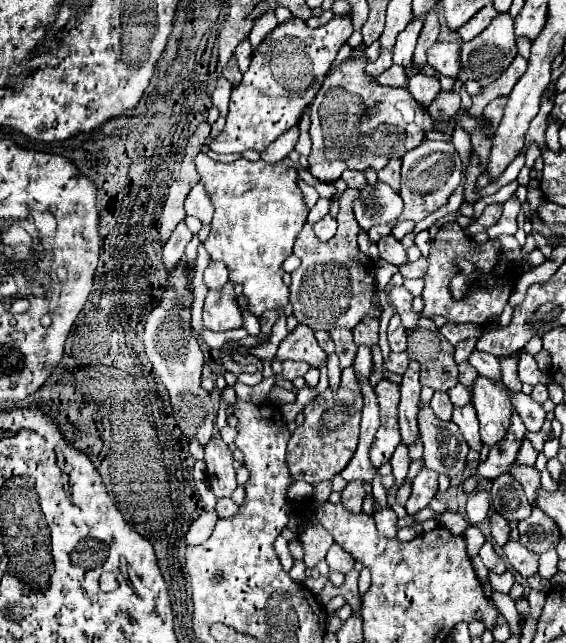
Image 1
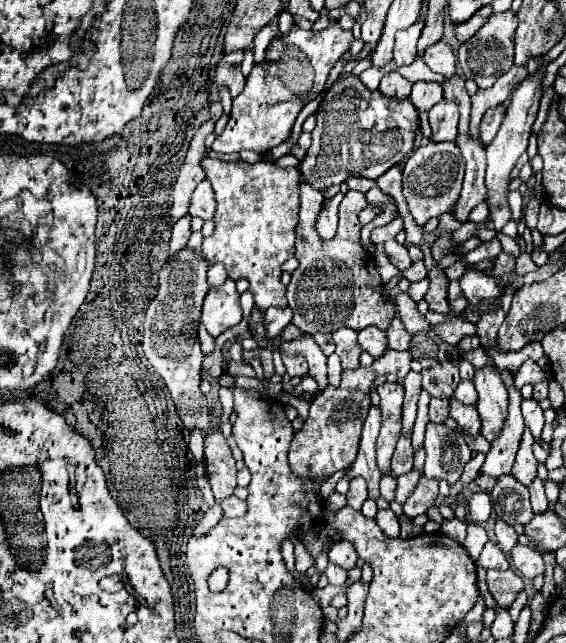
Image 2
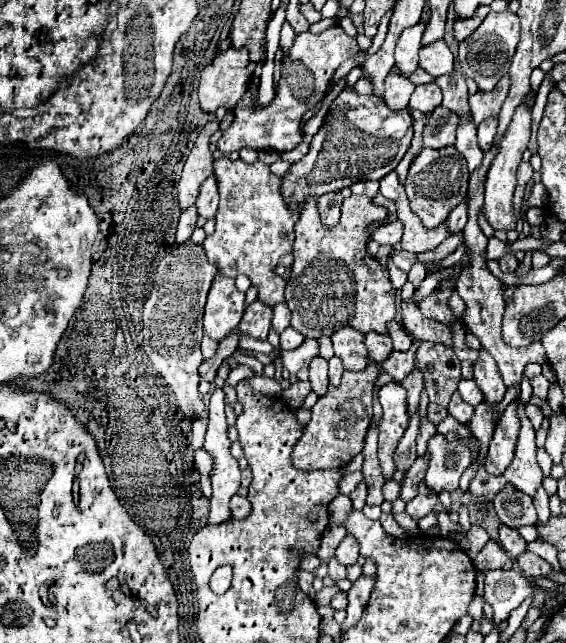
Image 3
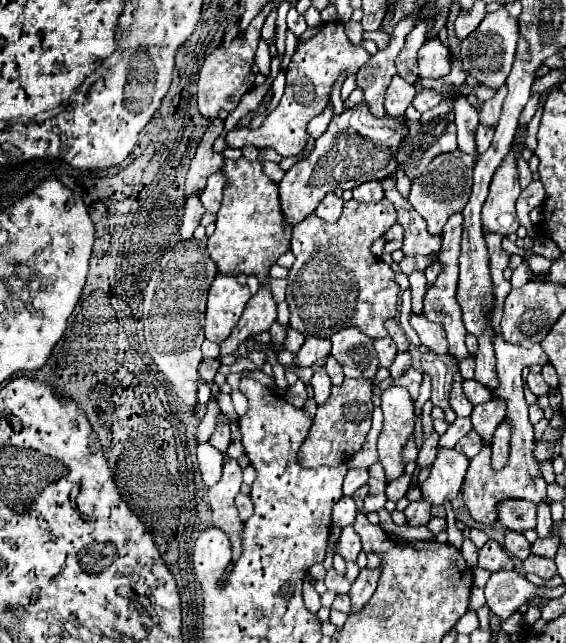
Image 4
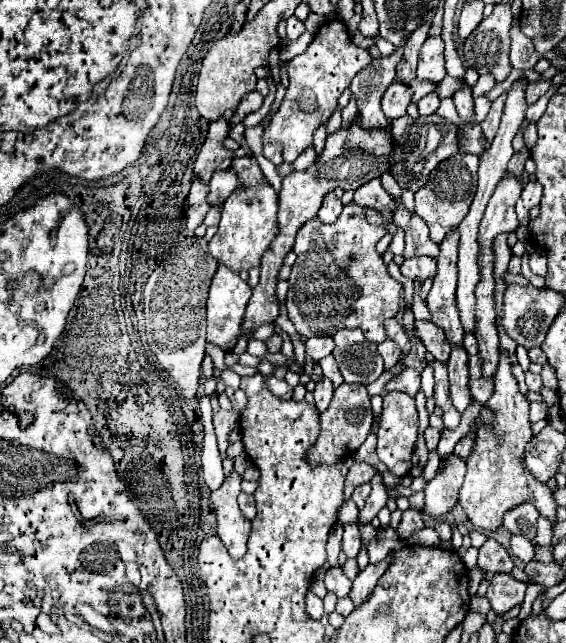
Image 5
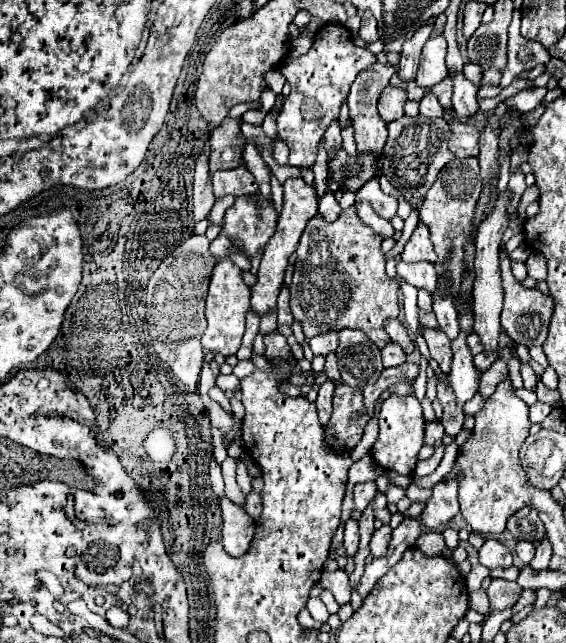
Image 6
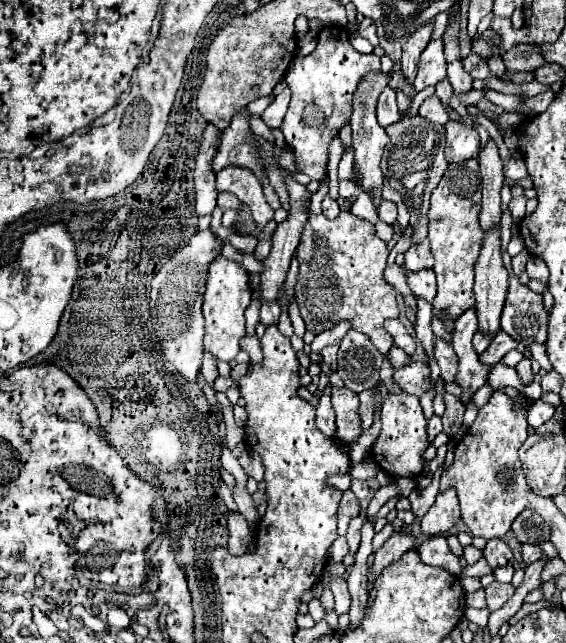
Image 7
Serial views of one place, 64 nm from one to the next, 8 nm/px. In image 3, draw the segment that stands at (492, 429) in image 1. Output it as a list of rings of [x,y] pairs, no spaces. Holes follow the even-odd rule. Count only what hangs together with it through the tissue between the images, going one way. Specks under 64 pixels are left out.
[[[480,350],[480,358],[474,364],[474,382],[480,386],[486,404],[502,402],[506,388],[504,388],[504,382],[500,380],[496,362],[492,360],[492,356],[486,350]]]

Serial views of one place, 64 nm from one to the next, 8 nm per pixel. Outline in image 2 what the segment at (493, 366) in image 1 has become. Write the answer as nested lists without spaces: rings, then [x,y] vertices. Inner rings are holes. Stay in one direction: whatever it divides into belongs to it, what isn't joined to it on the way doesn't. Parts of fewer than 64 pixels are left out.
[[[482,348],[472,350],[472,352],[466,352],[462,358],[466,358],[470,364],[474,364],[474,368],[476,368],[476,370],[486,368],[486,366],[490,366],[490,364],[492,364],[492,360],[488,360],[488,354],[486,354]]]

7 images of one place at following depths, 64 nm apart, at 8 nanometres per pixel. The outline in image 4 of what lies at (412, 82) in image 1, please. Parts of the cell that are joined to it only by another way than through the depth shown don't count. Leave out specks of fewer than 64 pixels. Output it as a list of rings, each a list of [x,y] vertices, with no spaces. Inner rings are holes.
[[[422,90],[422,92],[418,92],[418,94],[414,96],[412,106],[414,106],[420,114],[424,114],[424,112],[432,110],[436,104],[440,104],[440,100],[442,100],[442,94],[440,94],[440,92],[436,92],[436,90]]]

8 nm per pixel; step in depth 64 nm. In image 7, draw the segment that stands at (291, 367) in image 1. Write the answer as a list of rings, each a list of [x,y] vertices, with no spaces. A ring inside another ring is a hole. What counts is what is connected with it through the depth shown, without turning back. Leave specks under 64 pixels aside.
[[[340,322],[340,324],[336,324],[332,330],[326,330],[326,332],[318,334],[318,336],[314,338],[314,342],[312,342],[312,352],[320,352],[320,350],[324,350],[326,346],[336,346],[336,344],[340,344],[342,336],[344,336],[348,330],[350,330],[350,324],[348,324],[348,322]]]

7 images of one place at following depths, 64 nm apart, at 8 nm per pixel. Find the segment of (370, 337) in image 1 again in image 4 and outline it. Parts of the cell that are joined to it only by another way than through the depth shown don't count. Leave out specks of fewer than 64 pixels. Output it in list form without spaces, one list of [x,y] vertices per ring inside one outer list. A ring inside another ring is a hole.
[[[386,336],[386,338],[380,338],[380,340],[372,340],[372,344],[374,344],[374,350],[376,350],[376,356],[378,356],[380,364],[388,368],[392,364],[396,352],[398,352],[394,340],[390,336]]]

